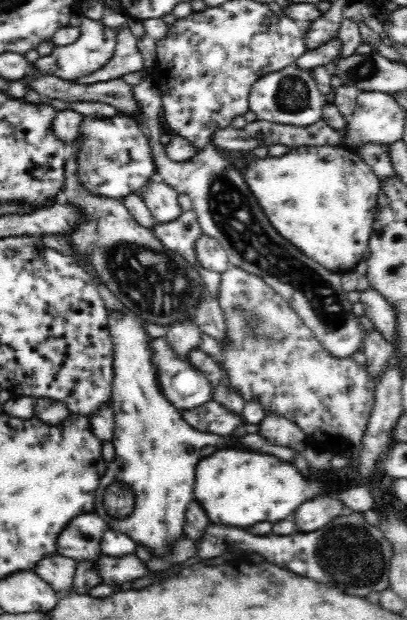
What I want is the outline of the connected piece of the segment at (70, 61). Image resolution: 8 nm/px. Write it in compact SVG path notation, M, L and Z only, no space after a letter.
M85 16L81 20L79 30L81 30L81 36L73 44L55 46L55 52L51 56L39 58L39 62L33 64L33 68L45 70L45 76L59 76L63 80L77 80L81 76L87 76L87 74L93 74L93 72L101 70L109 62L109 58L113 56L113 52L117 48L115 30L107 28L105 24L97 24L95 20L85 18Z

